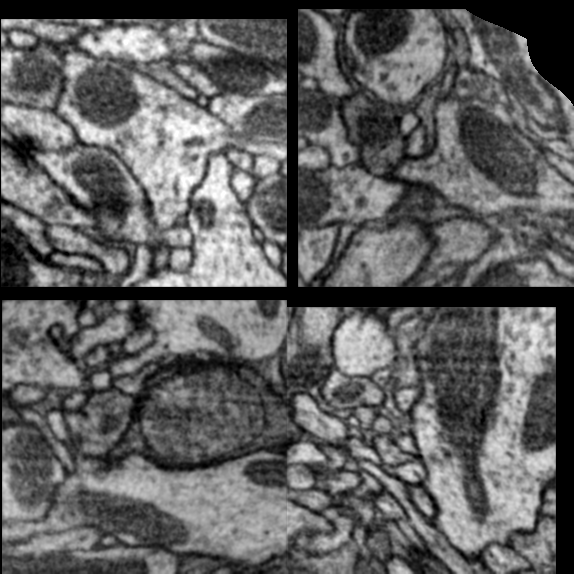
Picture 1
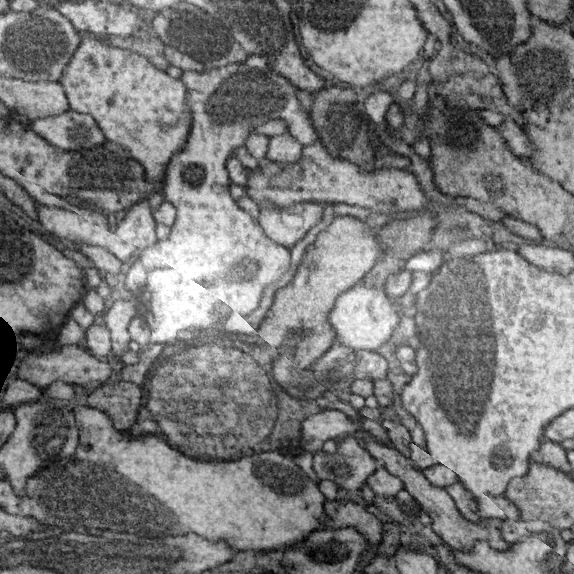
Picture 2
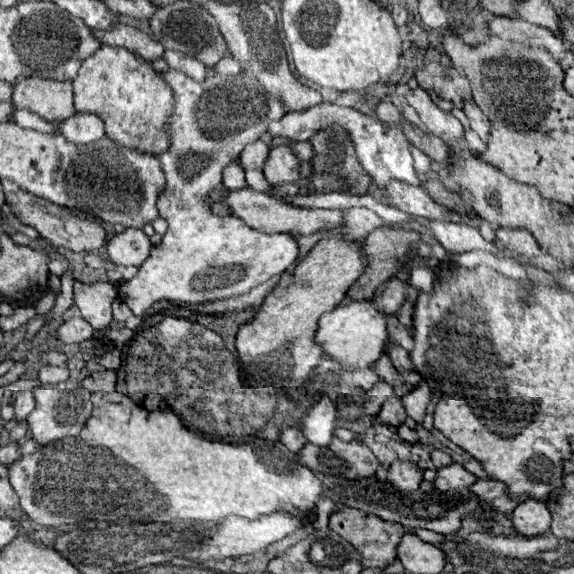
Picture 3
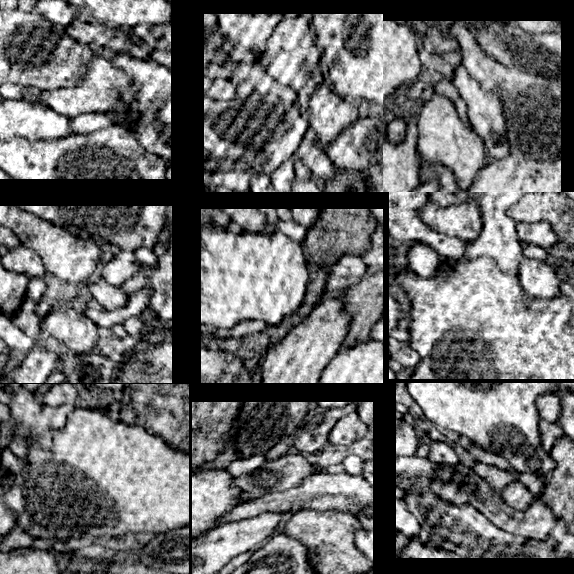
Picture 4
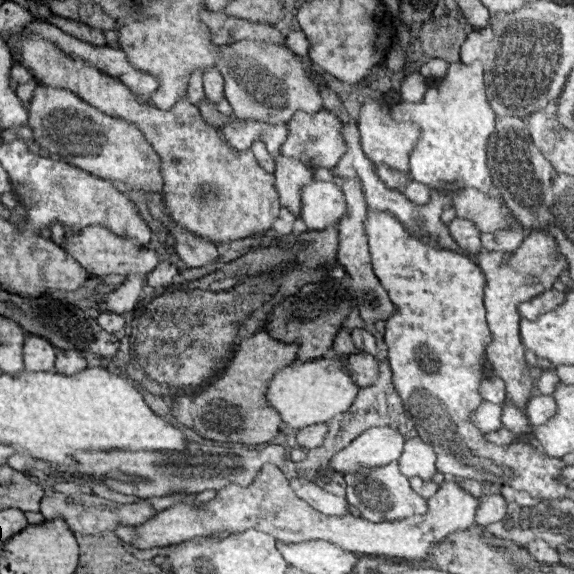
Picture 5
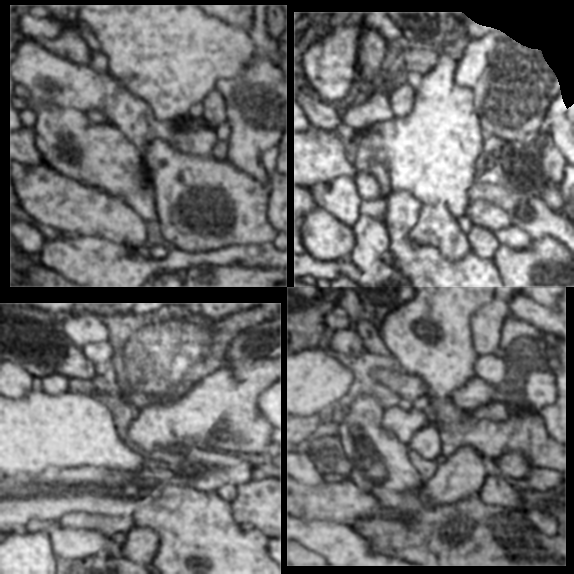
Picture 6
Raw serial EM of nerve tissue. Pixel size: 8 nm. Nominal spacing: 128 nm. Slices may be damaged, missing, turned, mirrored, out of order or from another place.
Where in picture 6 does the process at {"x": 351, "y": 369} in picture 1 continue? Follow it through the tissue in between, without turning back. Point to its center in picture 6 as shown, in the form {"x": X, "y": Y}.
{"x": 305, "y": 383}

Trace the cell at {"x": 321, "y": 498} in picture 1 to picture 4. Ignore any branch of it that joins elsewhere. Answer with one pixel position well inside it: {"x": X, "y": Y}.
{"x": 330, "y": 534}

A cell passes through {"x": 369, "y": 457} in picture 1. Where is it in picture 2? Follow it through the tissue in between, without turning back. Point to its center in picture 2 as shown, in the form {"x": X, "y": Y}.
{"x": 328, "y": 424}

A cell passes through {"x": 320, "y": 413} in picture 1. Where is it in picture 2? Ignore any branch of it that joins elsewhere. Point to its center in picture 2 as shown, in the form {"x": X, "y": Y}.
{"x": 458, "y": 533}

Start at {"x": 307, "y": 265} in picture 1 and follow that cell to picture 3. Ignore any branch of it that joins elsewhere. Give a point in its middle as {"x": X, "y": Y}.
{"x": 266, "y": 213}

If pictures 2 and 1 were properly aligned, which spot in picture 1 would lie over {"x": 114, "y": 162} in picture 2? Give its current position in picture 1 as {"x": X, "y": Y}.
{"x": 133, "y": 191}

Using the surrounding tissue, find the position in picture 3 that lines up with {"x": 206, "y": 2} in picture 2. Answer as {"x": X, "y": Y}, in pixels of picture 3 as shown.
{"x": 203, "y": 6}

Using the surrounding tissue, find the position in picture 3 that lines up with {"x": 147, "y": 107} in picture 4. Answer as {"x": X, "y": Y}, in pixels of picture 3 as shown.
{"x": 155, "y": 111}

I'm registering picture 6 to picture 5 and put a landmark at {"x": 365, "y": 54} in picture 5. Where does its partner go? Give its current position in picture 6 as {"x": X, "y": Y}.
{"x": 358, "y": 77}

